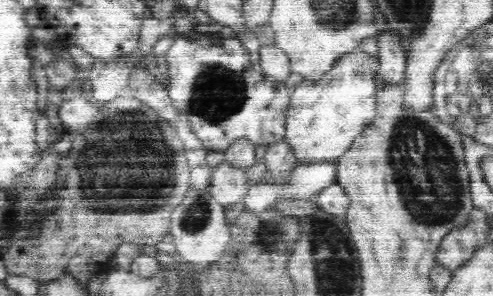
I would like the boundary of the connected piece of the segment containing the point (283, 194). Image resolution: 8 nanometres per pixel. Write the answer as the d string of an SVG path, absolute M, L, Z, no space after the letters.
M297 160L296 164L280 177L276 172L267 168L264 178L258 184L250 185L244 196L246 211L262 212L276 203L287 200L315 198L318 192L326 186L337 183L337 163L334 160Z

